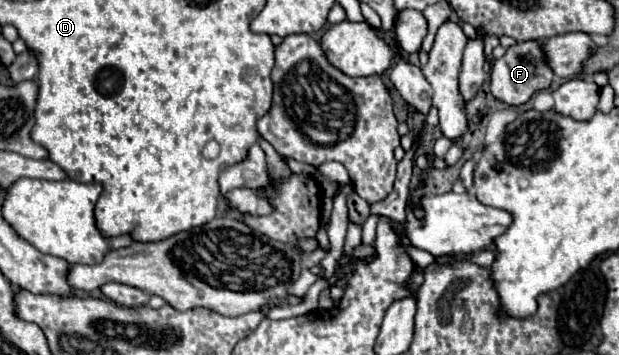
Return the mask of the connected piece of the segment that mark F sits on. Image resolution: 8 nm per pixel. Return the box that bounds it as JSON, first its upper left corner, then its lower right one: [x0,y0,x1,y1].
[490,40,552,106]

